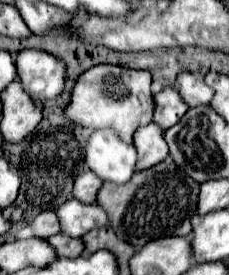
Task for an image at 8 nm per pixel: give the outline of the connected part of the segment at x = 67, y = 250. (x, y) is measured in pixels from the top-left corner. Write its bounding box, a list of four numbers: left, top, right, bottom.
[46,235,84,257]

